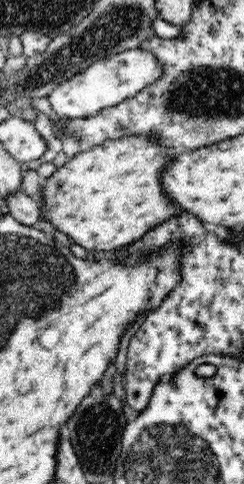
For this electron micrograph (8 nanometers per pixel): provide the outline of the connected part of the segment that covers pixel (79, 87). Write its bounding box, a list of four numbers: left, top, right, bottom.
[48,47,162,118]

